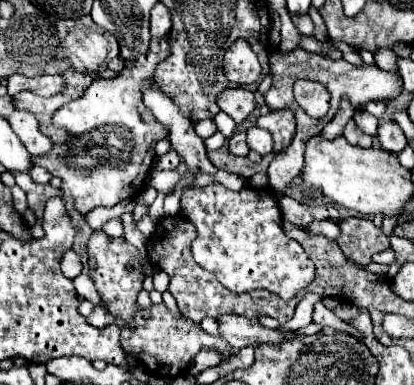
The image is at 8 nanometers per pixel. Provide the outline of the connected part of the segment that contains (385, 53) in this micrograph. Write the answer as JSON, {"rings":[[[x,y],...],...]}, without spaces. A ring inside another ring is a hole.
{"rings":[[[378,50],[374,52],[374,62],[378,68],[394,72],[396,70],[396,54],[392,50],[382,50],[382,54],[378,54]]]}

